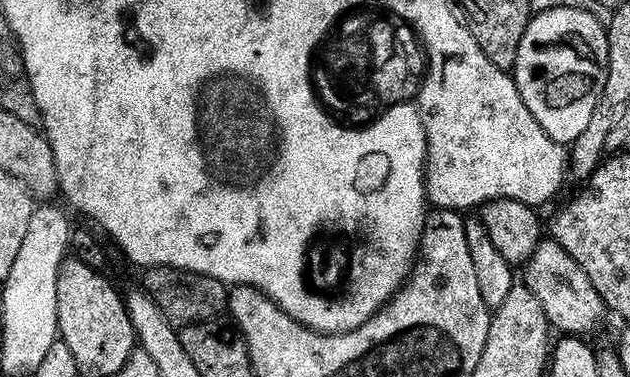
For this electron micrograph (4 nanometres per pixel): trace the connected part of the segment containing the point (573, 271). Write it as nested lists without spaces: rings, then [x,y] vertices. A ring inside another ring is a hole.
[[[542,240],[527,261],[524,271],[524,286],[537,297],[538,303],[545,310],[546,318],[556,332],[585,337],[585,334],[597,330],[604,323],[606,315],[609,315],[606,298],[596,288],[594,280],[581,271],[581,267],[553,242]]]

